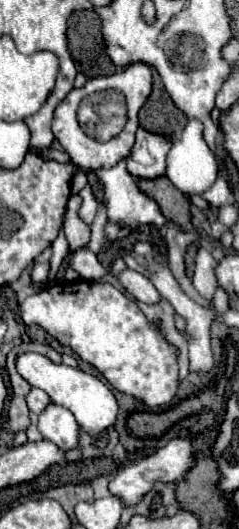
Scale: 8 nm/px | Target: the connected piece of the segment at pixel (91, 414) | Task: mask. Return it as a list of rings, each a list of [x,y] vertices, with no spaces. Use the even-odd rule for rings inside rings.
[[[33,352],[21,354],[17,358],[17,370],[31,386],[45,390],[55,404],[67,408],[75,416],[81,430],[87,432],[91,438],[101,436],[101,432],[109,430],[115,424],[117,408],[119,408],[117,400],[115,400],[113,392],[99,378],[95,378],[79,368],[71,368],[65,364],[53,364],[45,356],[33,354]]]

